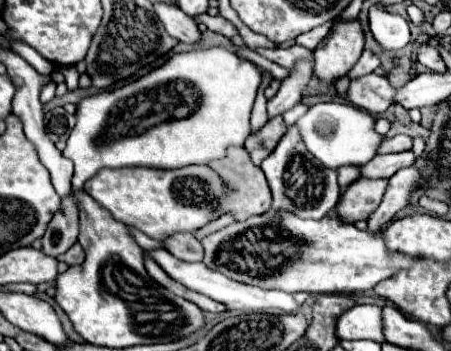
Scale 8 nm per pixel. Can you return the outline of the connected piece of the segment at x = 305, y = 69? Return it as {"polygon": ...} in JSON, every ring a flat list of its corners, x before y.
{"polygon":[[299,61,299,65,293,67,293,73,281,81,279,91,267,101,267,117,273,119,277,115,283,115,287,109,297,105,301,101,303,89,311,79,311,61]]}

